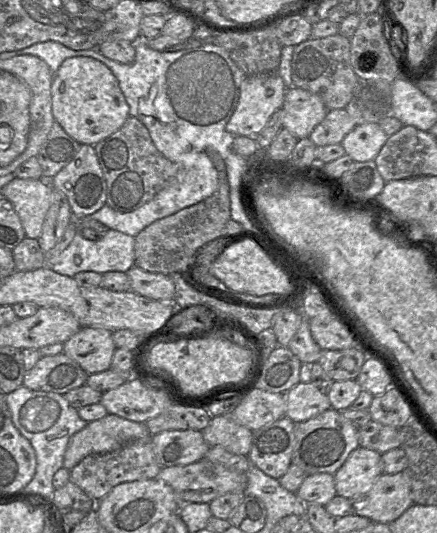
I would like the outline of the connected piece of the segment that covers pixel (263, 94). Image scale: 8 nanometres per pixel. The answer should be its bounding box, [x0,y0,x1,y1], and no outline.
[225,73,287,137]

